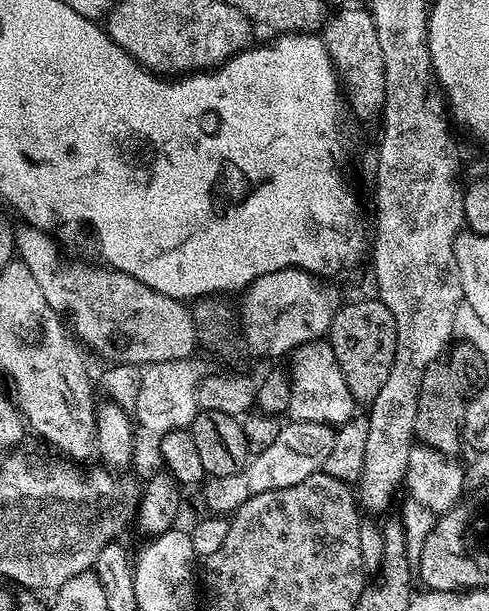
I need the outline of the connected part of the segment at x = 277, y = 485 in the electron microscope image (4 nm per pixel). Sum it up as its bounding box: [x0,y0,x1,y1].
[203,420,336,515]

